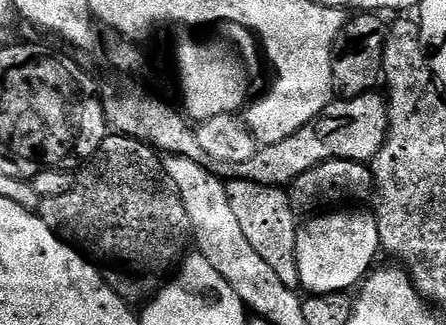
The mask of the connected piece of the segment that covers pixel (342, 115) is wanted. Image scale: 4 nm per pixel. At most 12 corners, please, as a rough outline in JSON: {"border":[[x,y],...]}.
{"border":[[386,95],[332,99],[258,149],[259,184],[330,160],[367,164],[387,137]]}

